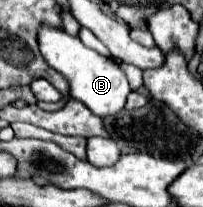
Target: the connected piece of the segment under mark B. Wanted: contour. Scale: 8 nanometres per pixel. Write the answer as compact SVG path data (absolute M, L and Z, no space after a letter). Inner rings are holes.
M43 25L37 33L37 39L39 39L39 51L43 59L47 61L47 65L53 67L57 73L61 73L69 81L69 95L85 103L91 109L91 113L95 113L97 117L107 117L107 115L119 113L119 109L125 107L125 101L131 89L129 89L125 73L113 59L103 57L97 51L85 47L79 41L79 37L73 37L59 27Z

